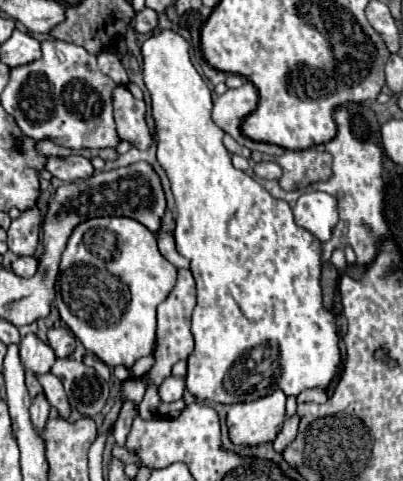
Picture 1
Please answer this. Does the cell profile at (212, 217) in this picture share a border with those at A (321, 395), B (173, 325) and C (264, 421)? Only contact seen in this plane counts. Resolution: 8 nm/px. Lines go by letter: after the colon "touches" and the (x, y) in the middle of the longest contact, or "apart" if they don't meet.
A: touches (312, 388)
B: touches (191, 314)
C: touches (260, 397)

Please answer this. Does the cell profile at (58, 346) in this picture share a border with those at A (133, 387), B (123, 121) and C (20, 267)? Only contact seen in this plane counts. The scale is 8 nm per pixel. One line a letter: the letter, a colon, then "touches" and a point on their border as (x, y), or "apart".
A: apart
B: apart
C: apart

